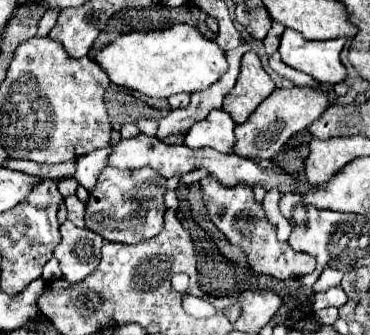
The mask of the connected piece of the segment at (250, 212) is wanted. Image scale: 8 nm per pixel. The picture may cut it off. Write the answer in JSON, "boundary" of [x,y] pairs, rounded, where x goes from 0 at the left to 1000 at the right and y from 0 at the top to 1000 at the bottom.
{"boundary":[[[568,528],[546,534],[541,558],[546,558],[546,588],[557,606],[568,660],[605,696],[605,707],[627,731],[643,731],[670,761],[670,785],[692,815],[735,821],[746,833],[805,833],[849,809],[854,779],[843,761],[805,755],[778,725],[757,725],[746,713],[746,690],[714,654],[714,624],[686,594],[686,576],[676,558],[600,558],[595,546],[578,546],[578,534]]]}

